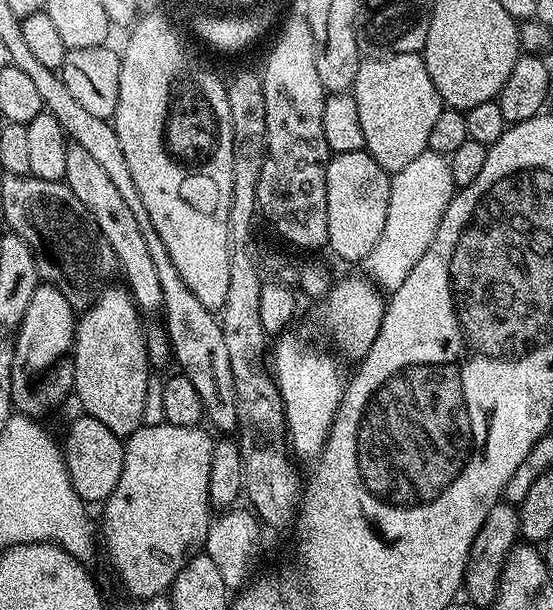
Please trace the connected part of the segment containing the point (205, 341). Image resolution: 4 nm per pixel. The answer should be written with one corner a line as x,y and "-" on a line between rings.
48,89
48,102
44,107
47,112
54,115
54,119
58,119
58,123
62,123
66,136
78,147
83,147
106,170
106,175
114,182
115,189
121,193
122,199
126,199
126,207
130,207
131,213
134,214
138,228
142,231
142,239
146,239
146,247
154,258
154,267
158,270
158,280
162,283
162,295
164,296
162,310
164,322
162,325
168,334
169,343
172,344
175,364
180,364
179,372
186,379
190,379
190,383
194,383
194,388
202,399
207,424
213,430
221,429
224,432
221,434
235,434
238,423
238,403
234,395
234,371
230,371
230,354
226,348
226,338
222,335
219,316
213,310
202,307
202,303
198,303
198,299
190,291
190,287
186,287
186,283
182,283
182,275
178,275
178,267
174,267
174,263
170,263
170,251
166,251
166,243
162,243
162,239
158,239
158,231
154,231
154,227
150,223
150,211
146,211
146,207
142,207
138,187
134,187
134,175
130,175
130,163
126,163
126,155
122,152
122,143
118,143
115,124
98,115
90,115
90,111
85,111
82,108
82,103
78,103
78,99
74,99
74,95
70,95
70,91
66,91
66,89

